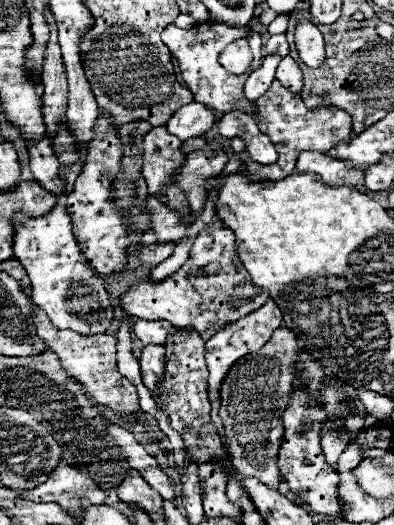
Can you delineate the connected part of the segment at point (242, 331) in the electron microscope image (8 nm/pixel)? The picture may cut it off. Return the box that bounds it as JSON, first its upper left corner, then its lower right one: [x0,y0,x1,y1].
[205,298,283,436]

